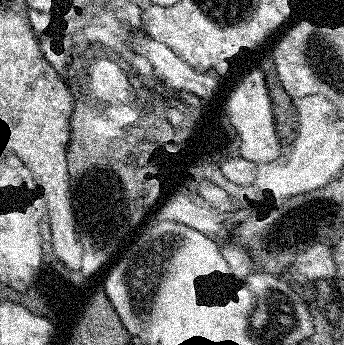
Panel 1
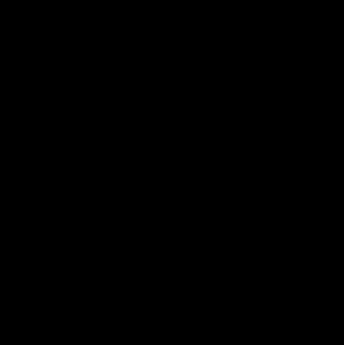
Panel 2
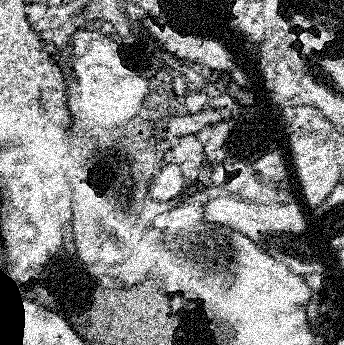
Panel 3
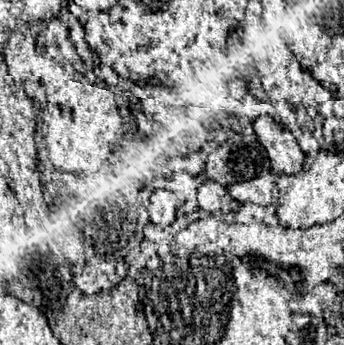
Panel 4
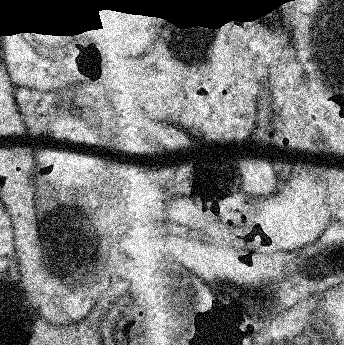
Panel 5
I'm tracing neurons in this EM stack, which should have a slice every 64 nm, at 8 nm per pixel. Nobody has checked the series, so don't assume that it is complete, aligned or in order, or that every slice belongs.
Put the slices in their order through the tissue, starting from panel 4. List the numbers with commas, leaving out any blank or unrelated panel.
4, 5, 3, 1

